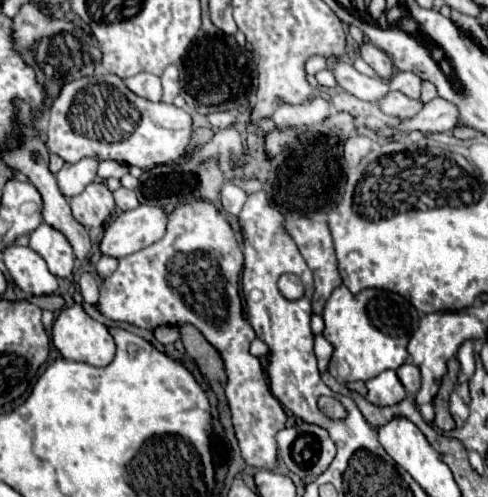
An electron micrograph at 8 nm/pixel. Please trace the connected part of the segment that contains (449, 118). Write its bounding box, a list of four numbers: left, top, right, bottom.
[398,98,458,132]

